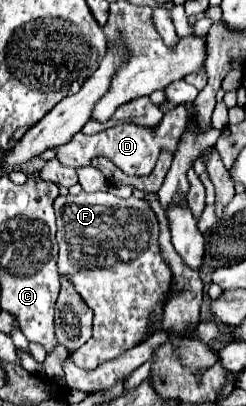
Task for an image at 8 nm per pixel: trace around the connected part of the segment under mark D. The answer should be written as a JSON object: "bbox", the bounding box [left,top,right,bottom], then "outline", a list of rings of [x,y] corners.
{"bbox":[56,105,186,177],"outline":[[[178,105],[172,111],[166,111],[162,123],[154,129],[138,127],[138,125],[132,125],[132,123],[122,123],[122,125],[116,125],[112,129],[106,129],[106,131],[90,135],[90,137],[84,135],[84,133],[76,133],[70,143],[56,149],[58,161],[66,167],[76,169],[76,167],[90,165],[90,161],[94,157],[106,157],[116,167],[120,167],[126,175],[144,177],[144,175],[150,175],[150,172],[154,169],[154,163],[156,163],[156,157],[160,155],[160,149],[168,149],[170,153],[176,151],[178,139],[180,139],[184,129],[186,129],[186,109],[182,105]]]}

